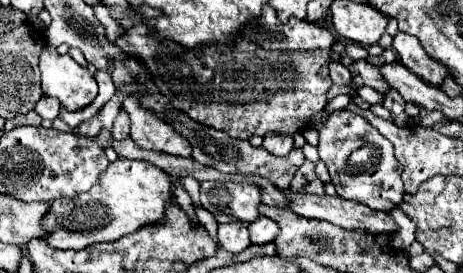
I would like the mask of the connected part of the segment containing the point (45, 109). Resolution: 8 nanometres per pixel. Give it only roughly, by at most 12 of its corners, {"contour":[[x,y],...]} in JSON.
{"contour":[[42,97],[36,103],[36,111],[42,119],[58,117],[60,101]]}

